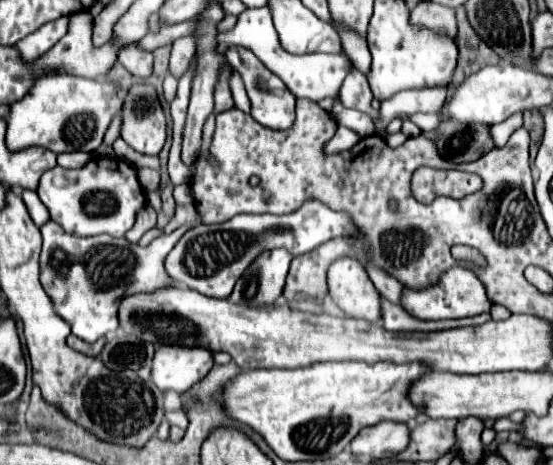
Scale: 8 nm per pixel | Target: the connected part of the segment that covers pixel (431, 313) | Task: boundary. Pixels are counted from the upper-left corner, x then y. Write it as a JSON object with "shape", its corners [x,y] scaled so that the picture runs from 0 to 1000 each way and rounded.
{"shape":[[[823,570],[808,578],[787,613],[772,613],[765,622],[743,622],[729,617],[725,652],[722,652],[740,677],[761,686],[761,690],[794,690],[794,686],[834,686],[834,682],[855,682],[866,673],[877,673],[888,665],[888,647],[877,634],[877,617],[870,600],[859,591],[855,578]]]}

